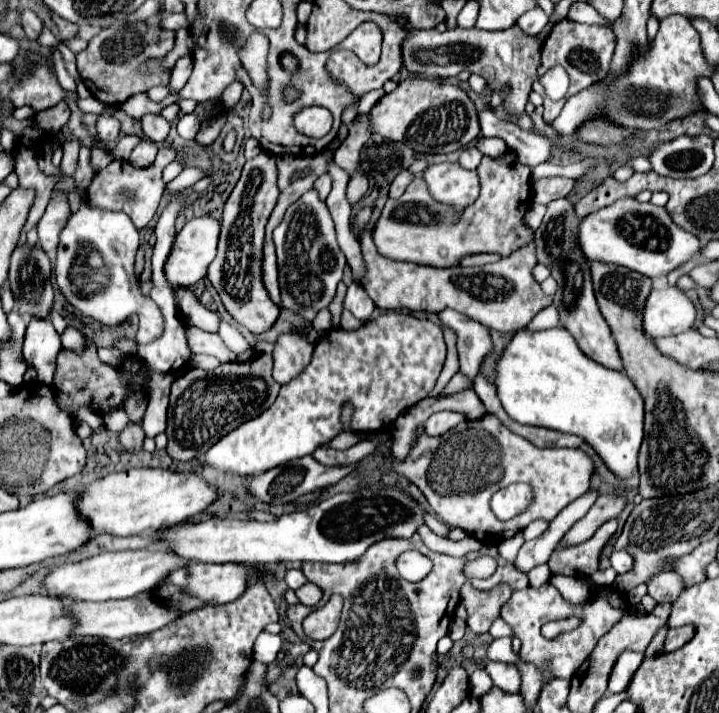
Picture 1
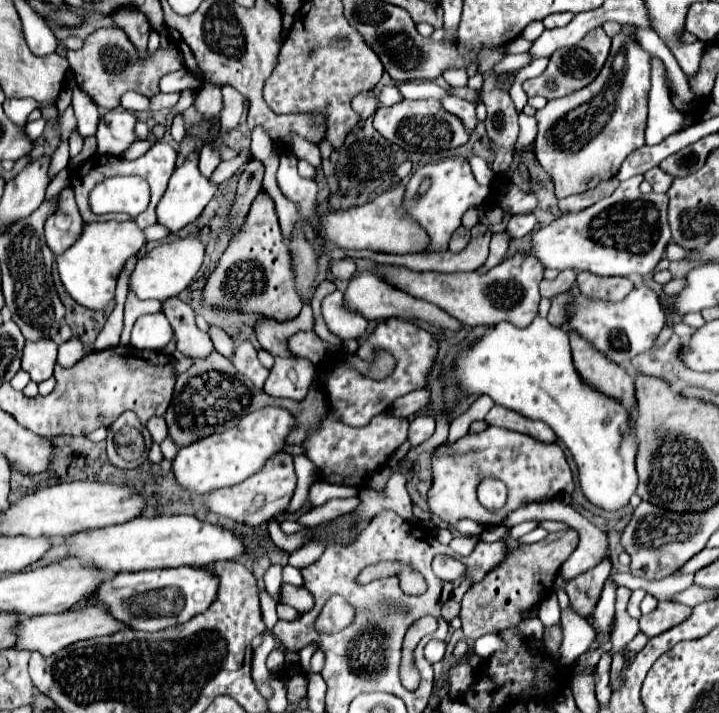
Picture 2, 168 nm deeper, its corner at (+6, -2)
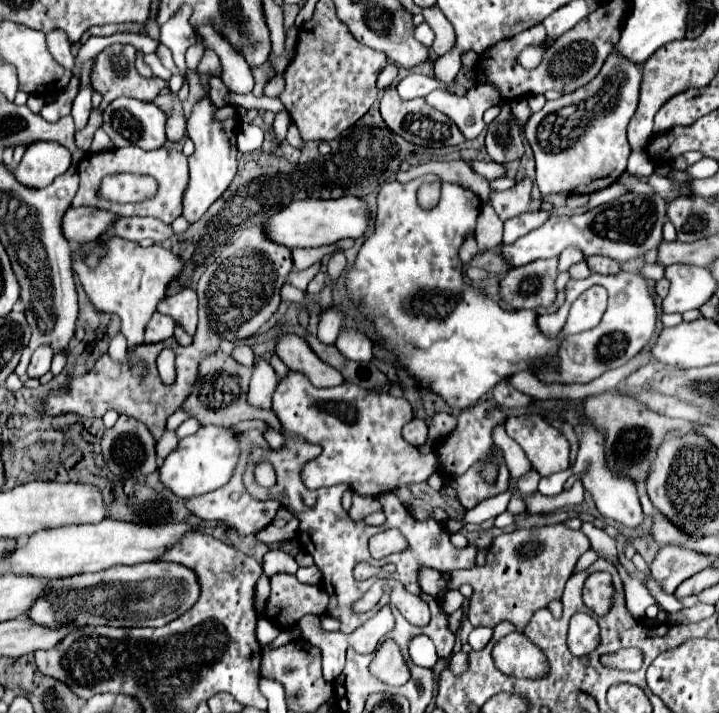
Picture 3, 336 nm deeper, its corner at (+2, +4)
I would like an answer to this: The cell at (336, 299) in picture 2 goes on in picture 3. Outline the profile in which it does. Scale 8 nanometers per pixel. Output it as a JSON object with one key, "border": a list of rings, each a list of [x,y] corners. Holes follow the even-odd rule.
{"border":[[[344,329],[336,339],[336,349],[350,361],[368,363],[372,359],[372,341],[358,329]]]}

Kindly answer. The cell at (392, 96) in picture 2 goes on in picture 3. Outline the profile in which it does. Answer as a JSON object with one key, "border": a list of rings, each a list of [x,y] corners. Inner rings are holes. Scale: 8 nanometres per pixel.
{"border":[[[412,73],[408,77],[404,77],[400,83],[398,83],[398,93],[402,99],[416,99],[416,97],[424,97],[428,95],[432,89],[436,87],[442,87],[442,89],[450,89],[450,85],[442,85],[438,83],[436,79],[428,77],[428,75],[418,75],[418,73]]]}

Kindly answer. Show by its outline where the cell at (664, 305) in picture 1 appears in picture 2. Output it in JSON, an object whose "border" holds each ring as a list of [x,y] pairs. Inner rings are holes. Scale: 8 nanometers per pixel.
{"border":[[[646,285],[636,287],[624,301],[620,303],[608,303],[608,301],[590,301],[580,295],[578,287],[572,289],[572,295],[576,297],[576,311],[570,319],[570,323],[564,323],[562,329],[576,329],[584,339],[588,339],[598,351],[602,351],[610,361],[624,365],[634,355],[650,349],[662,329],[666,327],[666,313],[660,303],[658,293],[648,289]]]}

